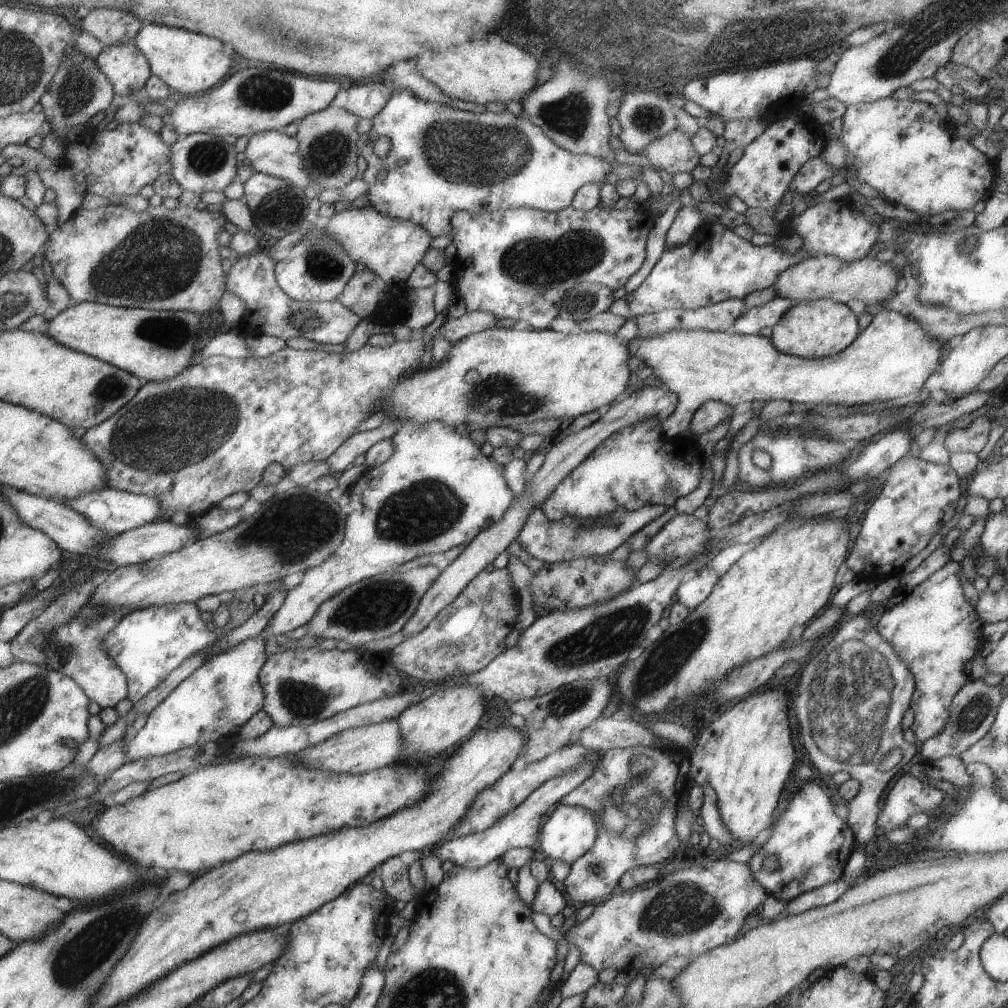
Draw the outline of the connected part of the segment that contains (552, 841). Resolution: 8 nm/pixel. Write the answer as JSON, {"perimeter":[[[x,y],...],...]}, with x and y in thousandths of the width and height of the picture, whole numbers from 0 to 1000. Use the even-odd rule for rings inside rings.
{"perimeter":[[[556,799],[536,824],[539,849],[567,857],[590,838],[594,825],[591,808],[583,802]]]}

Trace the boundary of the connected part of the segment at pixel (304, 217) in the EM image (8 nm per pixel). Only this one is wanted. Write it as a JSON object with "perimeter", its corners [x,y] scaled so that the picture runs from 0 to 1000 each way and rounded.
{"perimeter":[[[256,171],[248,175],[243,182],[241,199],[249,206],[250,216],[260,232],[274,238],[302,225],[311,215],[310,209],[306,206],[308,198],[297,185],[267,173]]]}

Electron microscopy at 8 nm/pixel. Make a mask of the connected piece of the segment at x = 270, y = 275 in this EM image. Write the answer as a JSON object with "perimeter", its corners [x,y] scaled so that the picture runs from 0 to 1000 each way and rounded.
{"perimeter":[[[255,248],[244,254],[237,254],[231,261],[225,276],[225,287],[244,300],[244,310],[235,325],[242,331],[276,333],[286,335],[303,335],[320,341],[339,341],[346,331],[359,319],[349,308],[345,308],[339,300],[313,299],[298,300],[288,296],[278,286],[273,275],[273,261],[269,251]]]}

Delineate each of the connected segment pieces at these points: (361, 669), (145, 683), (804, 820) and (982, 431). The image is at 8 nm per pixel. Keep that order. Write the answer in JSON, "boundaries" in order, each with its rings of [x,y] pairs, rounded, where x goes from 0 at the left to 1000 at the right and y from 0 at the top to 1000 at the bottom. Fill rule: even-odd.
{"boundaries":[[[[315,642],[277,646],[266,651],[264,659],[258,664],[257,676],[263,688],[261,703],[277,721],[308,720],[312,716],[319,716],[356,698],[393,689],[397,687],[399,679],[395,666],[395,663],[389,661],[389,651],[385,646],[373,647],[353,643],[341,646],[318,645]]],[[[177,598],[134,604],[123,611],[113,625],[109,625],[101,641],[107,647],[127,675],[127,691],[131,696],[139,694],[165,673],[175,661],[190,649],[204,645],[214,635],[214,627],[208,618],[198,612],[194,598]]],[[[807,773],[802,774],[784,793],[782,802],[769,813],[766,830],[742,853],[741,858],[750,875],[770,893],[782,895],[796,886],[835,871],[847,842],[847,826],[839,814],[827,806],[824,789],[824,781],[809,778]],[[763,849],[771,851],[767,864],[757,858]]],[[[980,414],[968,415],[957,425],[945,424],[938,433],[937,442],[944,450],[966,449],[970,450],[980,438],[980,431],[985,420]]]]}

